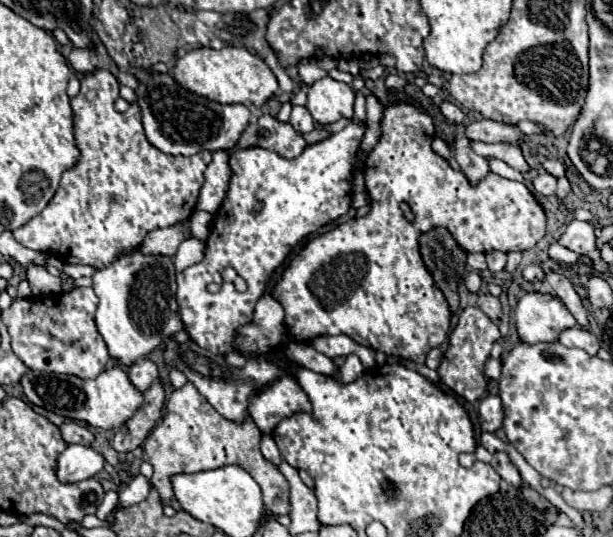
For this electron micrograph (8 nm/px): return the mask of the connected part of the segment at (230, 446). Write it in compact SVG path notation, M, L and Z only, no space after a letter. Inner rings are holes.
M187 381L181 389L175 389L169 395L161 425L157 425L145 441L145 453L149 457L149 463L153 465L151 483L163 497L161 501L167 503L171 501L171 483L169 483L171 475L197 473L225 465L239 465L259 483L265 507L275 515L287 515L289 513L287 479L283 479L281 471L273 463L267 463L267 459L263 459L259 443L261 443L261 431L251 419L247 419L241 425L223 419L195 389L195 385Z

